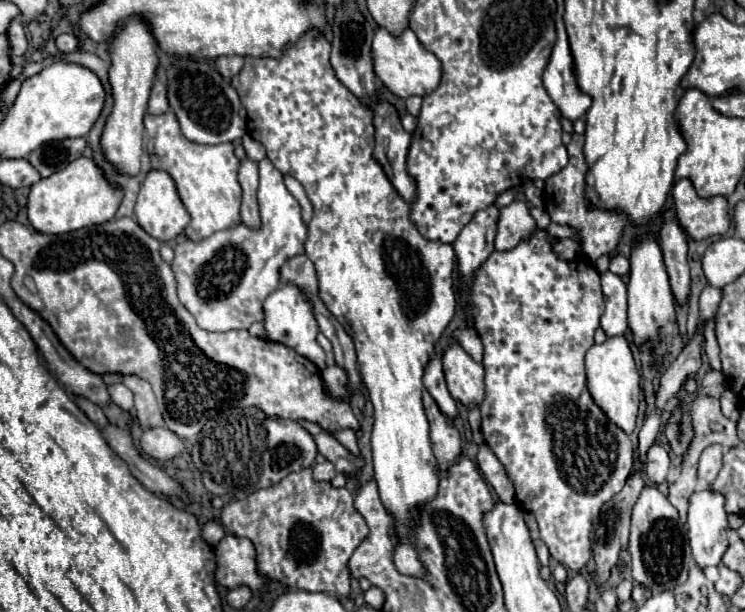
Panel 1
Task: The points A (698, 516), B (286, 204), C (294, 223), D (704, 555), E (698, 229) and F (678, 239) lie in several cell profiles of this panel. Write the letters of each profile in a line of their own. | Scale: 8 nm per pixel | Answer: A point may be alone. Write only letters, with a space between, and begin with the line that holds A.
A D
B C
E
F

